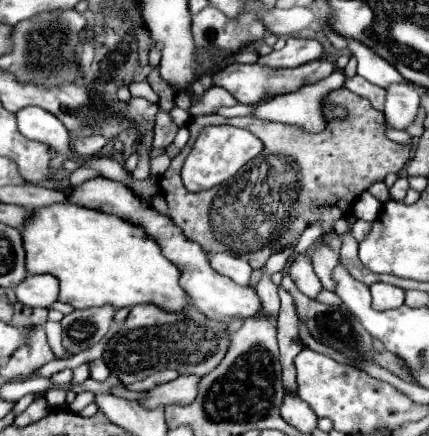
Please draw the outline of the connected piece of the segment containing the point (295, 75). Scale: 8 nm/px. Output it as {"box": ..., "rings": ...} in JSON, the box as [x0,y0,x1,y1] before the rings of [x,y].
{"box":[212,60,334,104],"rings":[[[312,60],[308,64],[302,64],[300,68],[282,68],[282,70],[274,70],[274,68],[268,68],[262,64],[228,64],[222,70],[214,72],[212,80],[214,80],[214,84],[226,88],[238,102],[258,104],[266,96],[276,98],[278,94],[288,94],[288,92],[300,90],[302,86],[316,84],[318,80],[324,80],[332,72],[334,72],[334,66],[328,60]]]}

